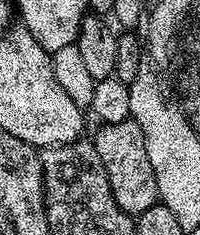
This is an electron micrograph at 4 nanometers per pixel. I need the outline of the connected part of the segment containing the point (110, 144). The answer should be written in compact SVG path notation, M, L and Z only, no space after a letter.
M131 118L98 128L96 136L94 135L94 143L98 150L98 158L102 158L102 166L108 175L114 202L118 202L118 206L126 215L138 217L158 202L156 179L150 166L150 158L146 154L142 130L138 122Z

